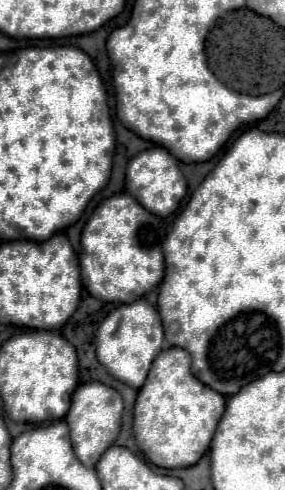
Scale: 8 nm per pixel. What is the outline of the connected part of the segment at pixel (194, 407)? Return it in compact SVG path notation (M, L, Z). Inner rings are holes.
M162 350L152 362L134 406L134 438L138 448L160 468L186 468L196 464L210 446L216 424L224 414L224 402L222 394L194 378L186 350Z

